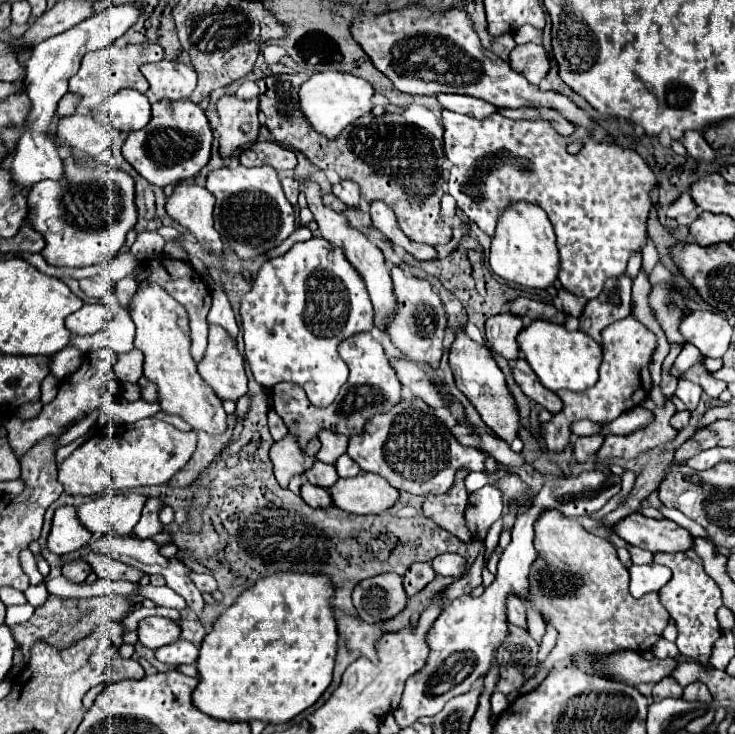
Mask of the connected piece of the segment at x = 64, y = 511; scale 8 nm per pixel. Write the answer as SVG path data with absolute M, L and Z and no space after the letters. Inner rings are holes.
M60 507L54 513L46 545L56 555L66 555L88 545L92 533L78 523L76 507Z

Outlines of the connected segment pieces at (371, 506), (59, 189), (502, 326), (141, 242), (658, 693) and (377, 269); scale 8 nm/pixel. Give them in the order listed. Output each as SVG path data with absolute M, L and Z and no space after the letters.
M360 473L352 479L338 479L338 483L328 491L336 507L354 515L382 513L390 509L400 497L398 489L390 487L388 481L374 473Z
M72 155L64 159L64 175L62 179L58 181L52 181L52 179L44 179L40 183L36 183L32 189L30 189L30 195L28 195L28 223L32 225L32 229L36 229L44 241L46 241L46 247L42 249L42 257L50 263L50 265L56 265L56 267L88 267L88 265L96 265L96 263L108 263L118 251L120 247L124 245L126 241L126 233L130 229L136 227L138 223L138 215L136 215L136 203L134 203L134 179L126 173L126 171L120 171L120 169L114 169L114 167L108 167L96 159L74 159Z
M498 313L486 321L486 341L504 359L518 357L516 335L522 329L522 319L512 313Z
M144 231L144 233L138 233L136 243L132 245L130 251L142 261L142 259L148 259L152 255L160 255L164 243L166 241L156 231Z
M664 677L654 685L652 695L654 701L662 701L666 697L682 697L682 687L678 685L678 681L674 681L674 677Z
M308 181L304 193L306 193L306 199L308 199L308 207L310 207L314 219L316 219L316 223L318 223L318 227L320 227L322 237L324 237L328 243L340 247L340 249L344 251L346 259L350 261L350 265L352 265L352 267L358 271L358 275L362 277L362 281L364 281L364 285L366 285L366 291L368 291L368 295L370 295L370 299L372 299L372 305L374 305L374 323L376 323L376 327L378 327L380 331L384 331L384 329L386 329L386 323L390 323L390 319L394 317L394 311L396 311L396 307L398 307L398 301L394 299L394 287L392 287L390 271L388 271L388 267L386 267L386 263L384 263L382 251L380 251L376 245L372 245L358 229L350 227L348 221L342 219L340 213L334 213L332 209L328 209L328 207L322 203L322 193L320 193L320 187L318 187L316 183L310 183L310 181Z

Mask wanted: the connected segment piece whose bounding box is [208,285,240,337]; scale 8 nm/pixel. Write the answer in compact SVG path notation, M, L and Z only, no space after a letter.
M216 285L216 291L212 295L212 309L208 313L208 323L210 325L220 325L224 327L232 337L238 337L240 333L240 327L236 323L236 315L234 315L234 309L232 305L228 303L224 291Z

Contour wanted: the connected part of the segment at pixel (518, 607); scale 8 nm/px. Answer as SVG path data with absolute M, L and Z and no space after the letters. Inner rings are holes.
M510 595L510 599L506 599L506 611L508 611L508 621L512 625L526 629L526 609L520 603L520 599L514 599L514 595Z

